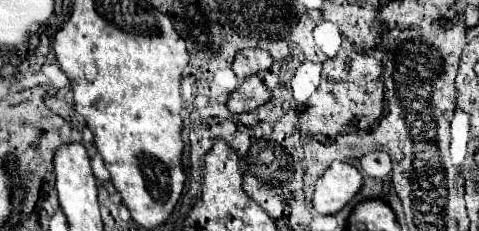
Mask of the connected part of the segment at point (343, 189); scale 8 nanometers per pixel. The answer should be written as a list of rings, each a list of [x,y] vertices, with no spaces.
[[[334,162],[316,182],[312,206],[320,214],[340,212],[362,188],[362,174],[344,162]]]

